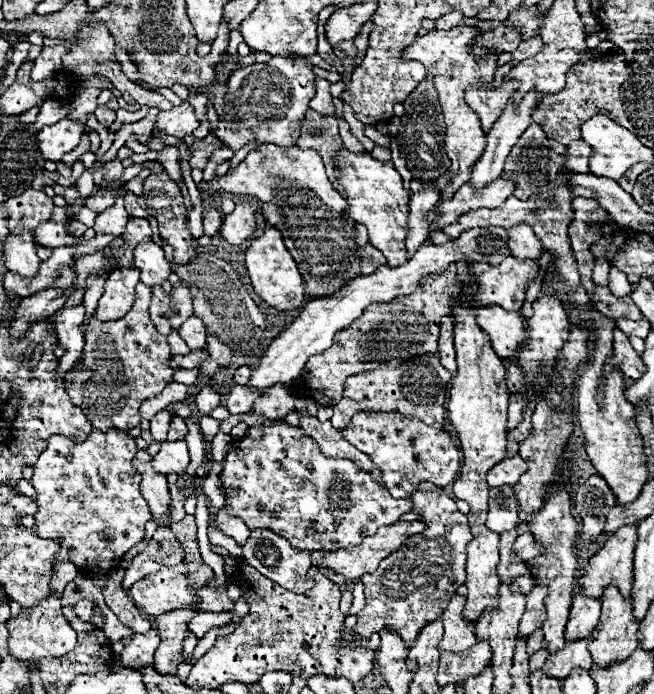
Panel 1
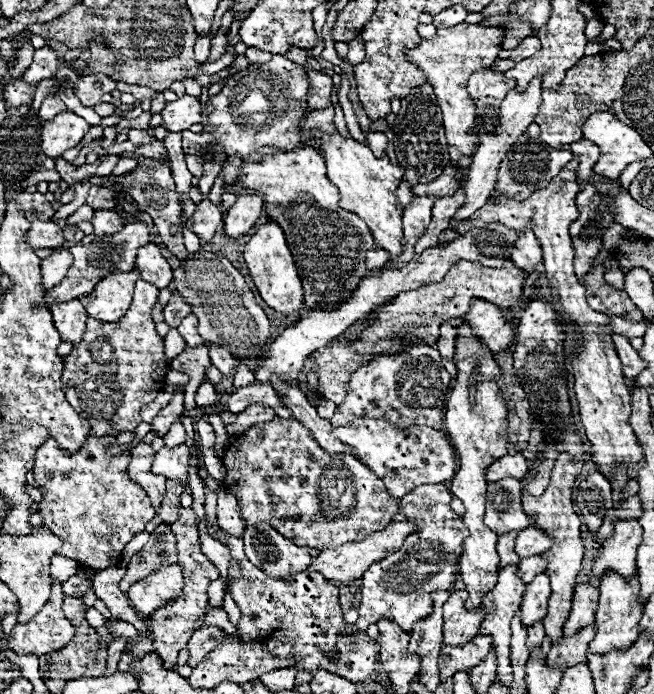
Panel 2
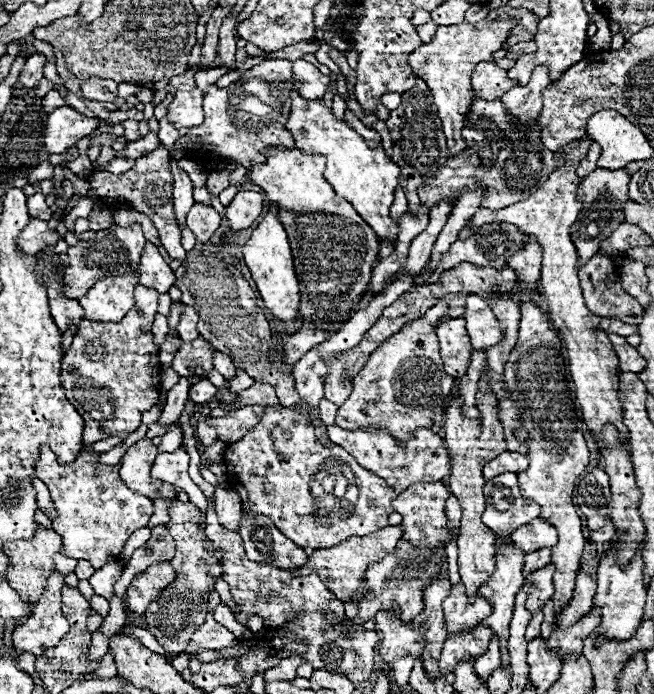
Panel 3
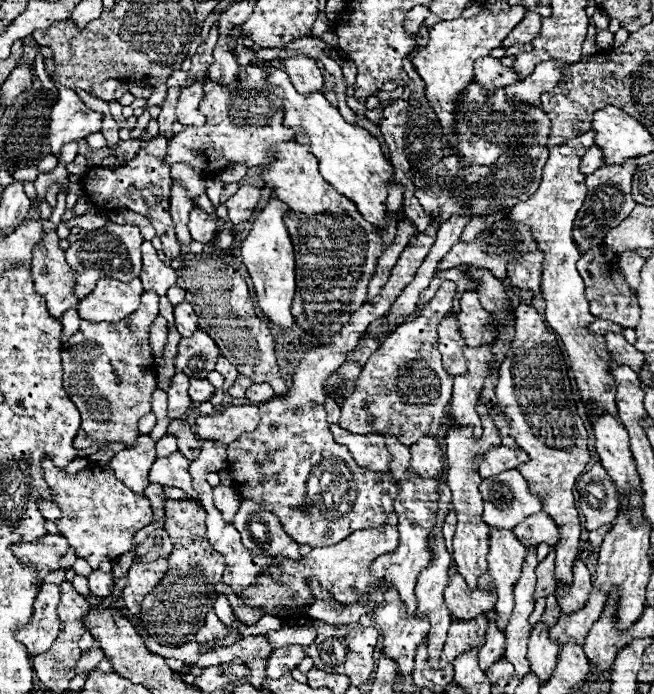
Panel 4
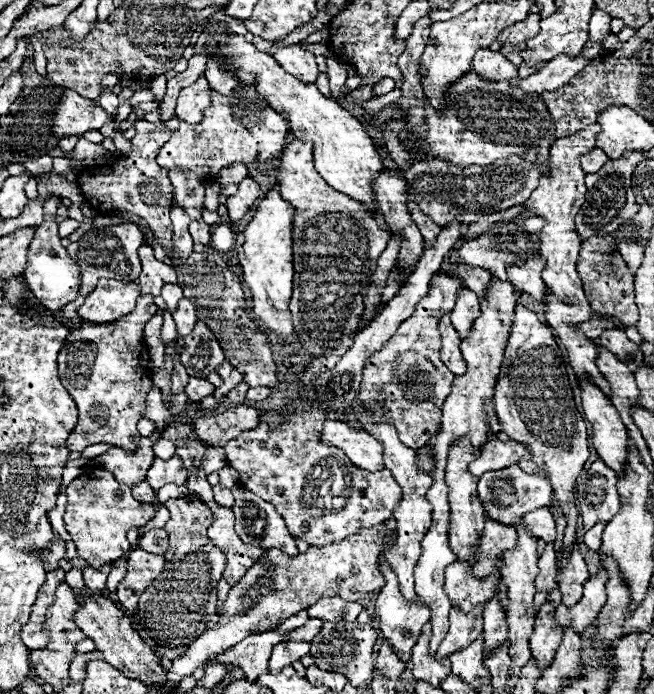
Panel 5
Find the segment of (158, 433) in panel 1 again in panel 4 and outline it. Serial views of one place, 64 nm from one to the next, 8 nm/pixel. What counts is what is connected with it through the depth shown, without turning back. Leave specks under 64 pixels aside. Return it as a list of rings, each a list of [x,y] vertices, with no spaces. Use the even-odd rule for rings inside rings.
[[[182,372],[174,374],[172,378],[172,386],[166,392],[168,394],[168,418],[176,420],[182,418],[184,412],[190,408],[190,396],[188,396],[188,386],[190,386],[190,378]]]

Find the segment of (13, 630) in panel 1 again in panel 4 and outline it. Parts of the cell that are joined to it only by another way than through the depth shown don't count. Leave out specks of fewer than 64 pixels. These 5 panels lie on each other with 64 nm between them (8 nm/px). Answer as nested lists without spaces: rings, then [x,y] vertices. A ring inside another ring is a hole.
[[[62,570],[50,572],[44,578],[40,592],[36,596],[36,602],[34,602],[36,610],[34,610],[32,618],[28,620],[28,624],[20,632],[20,640],[32,656],[46,652],[54,644],[60,628],[64,628],[60,624],[60,618],[56,612],[58,602],[60,602],[60,584],[62,582],[64,582]]]

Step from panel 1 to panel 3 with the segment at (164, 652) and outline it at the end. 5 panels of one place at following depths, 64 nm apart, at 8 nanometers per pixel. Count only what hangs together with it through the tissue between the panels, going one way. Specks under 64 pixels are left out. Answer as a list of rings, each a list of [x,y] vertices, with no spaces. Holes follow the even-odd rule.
[[[178,500],[172,502],[170,506],[170,516],[172,522],[166,524],[166,528],[170,530],[170,534],[176,540],[176,556],[170,562],[178,574],[176,582],[172,586],[168,586],[158,600],[154,600],[148,606],[148,612],[144,614],[146,620],[146,628],[152,632],[152,636],[158,640],[158,644],[166,650],[166,658],[172,660],[176,658],[180,652],[186,650],[190,636],[196,628],[202,626],[206,614],[208,614],[208,594],[212,592],[216,580],[222,576],[222,564],[212,558],[208,552],[204,552],[204,536],[198,532],[198,524],[200,524],[200,510],[194,504],[182,504]]]

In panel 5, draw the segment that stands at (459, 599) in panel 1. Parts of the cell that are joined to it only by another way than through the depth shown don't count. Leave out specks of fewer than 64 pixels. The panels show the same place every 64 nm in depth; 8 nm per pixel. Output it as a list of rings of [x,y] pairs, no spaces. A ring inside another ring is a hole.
[[[456,560],[446,568],[446,592],[452,606],[468,612],[476,608],[476,604],[486,606],[498,588],[498,576],[492,574],[486,580],[478,580],[470,574],[468,564]]]

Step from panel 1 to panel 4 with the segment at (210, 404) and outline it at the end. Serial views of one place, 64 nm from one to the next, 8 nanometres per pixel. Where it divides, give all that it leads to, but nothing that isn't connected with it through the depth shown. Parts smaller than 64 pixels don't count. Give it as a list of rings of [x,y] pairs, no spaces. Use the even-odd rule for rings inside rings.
[[[190,378],[190,390],[188,390],[192,402],[208,402],[214,396],[214,386],[208,380]]]

